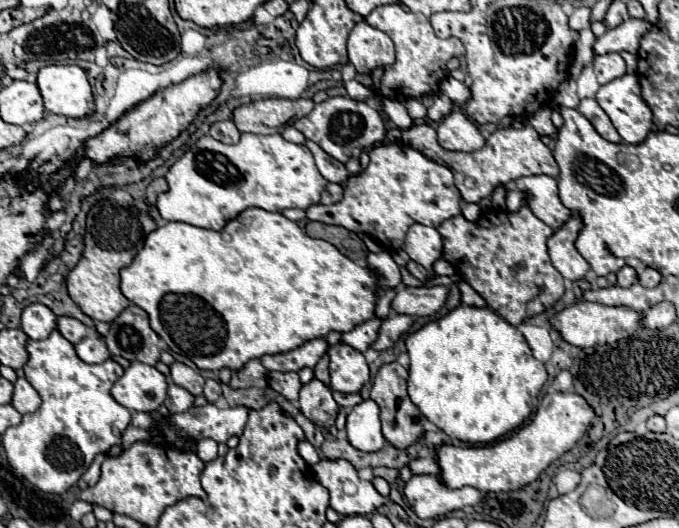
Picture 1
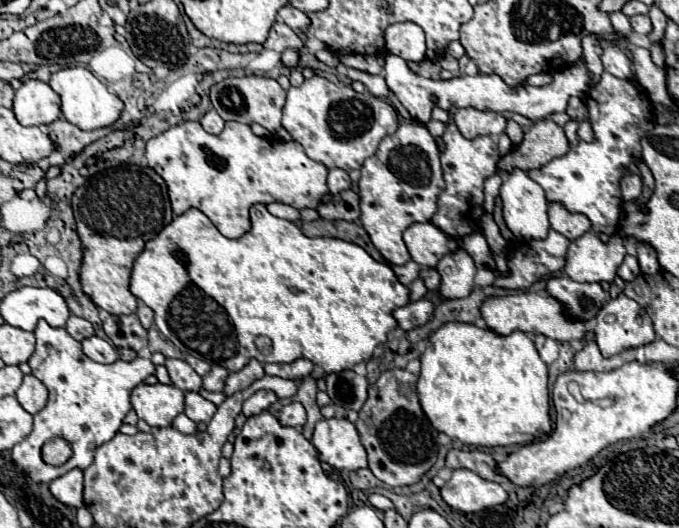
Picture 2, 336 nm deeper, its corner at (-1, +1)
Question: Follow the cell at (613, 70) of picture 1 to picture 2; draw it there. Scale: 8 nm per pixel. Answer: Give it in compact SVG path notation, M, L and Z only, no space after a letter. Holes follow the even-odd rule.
M605 46L603 54L601 54L601 62L605 66L605 70L617 78L631 78L631 60L627 58L627 54L615 46Z

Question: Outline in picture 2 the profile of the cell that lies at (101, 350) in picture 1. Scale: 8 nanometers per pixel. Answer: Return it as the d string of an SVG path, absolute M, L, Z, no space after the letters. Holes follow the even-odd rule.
M91 336L91 338L85 338L83 340L83 352L95 360L95 362L101 362L101 364L111 364L117 360L117 350L103 338L99 336Z

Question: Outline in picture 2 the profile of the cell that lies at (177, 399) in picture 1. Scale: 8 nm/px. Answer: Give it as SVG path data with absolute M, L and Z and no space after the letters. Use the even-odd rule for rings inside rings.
M185 392L185 414L193 422L209 422L215 414L217 406L205 400L199 392Z

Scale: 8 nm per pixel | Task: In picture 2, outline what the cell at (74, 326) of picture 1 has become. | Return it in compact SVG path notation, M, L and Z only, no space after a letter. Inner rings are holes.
M71 316L69 320L67 320L67 326L65 326L65 330L75 338L75 340L85 340L85 338L89 338L89 336L93 336L95 332L93 332L93 326L91 326L91 322L87 322L87 320L83 320L83 318L79 318L79 316Z

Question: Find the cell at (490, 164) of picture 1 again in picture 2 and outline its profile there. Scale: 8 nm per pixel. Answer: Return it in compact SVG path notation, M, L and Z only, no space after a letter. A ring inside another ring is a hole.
M551 118L537 120L525 132L523 142L499 160L497 172L507 174L513 172L513 168L529 172L533 168L541 168L549 164L549 160L553 158L563 156L567 150L569 150L569 142L563 134L563 128L557 126Z

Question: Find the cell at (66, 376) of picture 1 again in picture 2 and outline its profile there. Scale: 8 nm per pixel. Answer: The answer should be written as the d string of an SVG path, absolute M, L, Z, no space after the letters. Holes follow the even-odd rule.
M45 320L37 324L35 338L37 346L27 364L31 366L33 376L39 378L49 390L49 400L45 408L33 416L31 434L11 448L11 456L13 462L23 468L31 480L49 484L73 468L85 470L89 464L93 464L95 450L119 432L125 414L131 410L131 388L153 374L155 366L145 358L135 358L131 362L119 358L113 364L97 364L83 354L81 342L73 340L67 330L53 328ZM57 436L63 436L71 444L73 456L63 466L51 468L41 460L41 446Z

